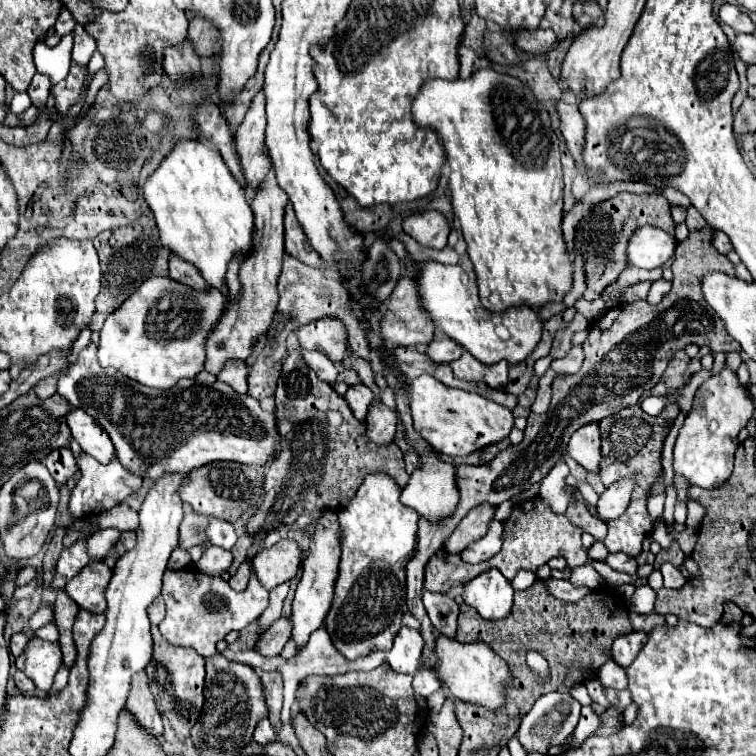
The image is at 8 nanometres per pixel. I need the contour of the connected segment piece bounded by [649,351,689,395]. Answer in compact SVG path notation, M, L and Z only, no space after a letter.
M677 351L677 355L671 359L665 375L661 377L661 381L649 391L649 395L665 395L677 387L683 387L689 381L689 373L687 373L687 363L689 357L685 355L685 351Z

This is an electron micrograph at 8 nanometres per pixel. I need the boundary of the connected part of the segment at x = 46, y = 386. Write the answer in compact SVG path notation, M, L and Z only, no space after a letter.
M57 373L57 375L51 375L49 379L43 379L41 383L37 383L37 385L33 387L35 395L37 395L39 399L47 399L47 397L51 397L51 395L55 393L55 383L57 383L57 377L59 377L59 373Z

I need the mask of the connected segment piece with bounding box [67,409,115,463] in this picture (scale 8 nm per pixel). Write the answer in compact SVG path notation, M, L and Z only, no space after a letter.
M71 409L67 413L67 425L71 429L73 439L87 455L95 457L101 463L107 463L115 455L113 443L109 443L109 435L105 435L105 431L95 425L95 419L83 409Z

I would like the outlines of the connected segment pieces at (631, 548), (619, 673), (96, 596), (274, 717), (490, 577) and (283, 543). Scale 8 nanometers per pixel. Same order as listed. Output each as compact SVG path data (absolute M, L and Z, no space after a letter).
M633 499L627 511L607 523L609 533L605 537L605 547L609 553L623 551L629 557L635 557L641 551L641 543L647 535L651 535L651 519L647 515L647 501L645 499Z
M609 659L605 665L601 665L597 675L605 687L613 687L613 689L625 689L627 687L625 669L619 667L617 663L613 663L613 659Z
M93 563L83 567L65 587L63 591L81 607L91 613L105 611L105 587L111 579L111 569L105 563Z
M279 671L271 673L261 673L261 683L267 699L267 709L269 709L269 721L279 733L281 729L281 705L283 705L283 681Z
M489 569L463 585L463 601L487 619L505 619L513 606L513 587L497 569Z
M283 537L271 549L261 551L253 559L253 569L259 583L267 591L273 591L277 585L291 581L295 577L299 561L301 561L301 551L297 543Z

